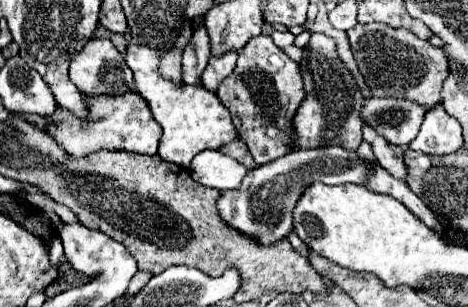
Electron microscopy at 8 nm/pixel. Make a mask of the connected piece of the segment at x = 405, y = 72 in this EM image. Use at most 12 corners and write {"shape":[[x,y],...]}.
{"shape":[[383,23],[347,35],[371,95],[441,99],[447,57]]}

